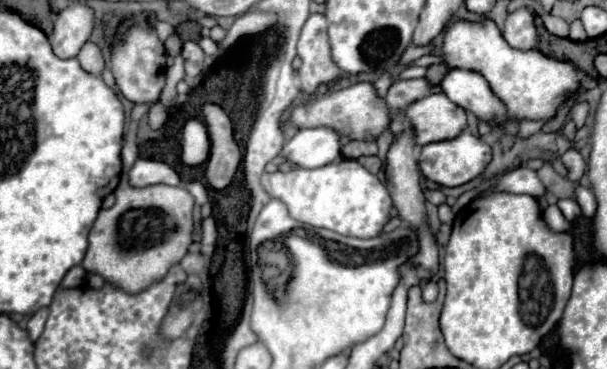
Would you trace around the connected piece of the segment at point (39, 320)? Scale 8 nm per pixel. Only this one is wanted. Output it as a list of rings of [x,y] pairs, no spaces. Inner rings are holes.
[[[41,307],[41,309],[29,319],[29,323],[27,323],[27,331],[29,331],[29,335],[31,335],[33,341],[37,341],[37,337],[41,335],[43,325],[45,325],[45,321],[47,321],[47,315],[49,315],[49,307]]]

